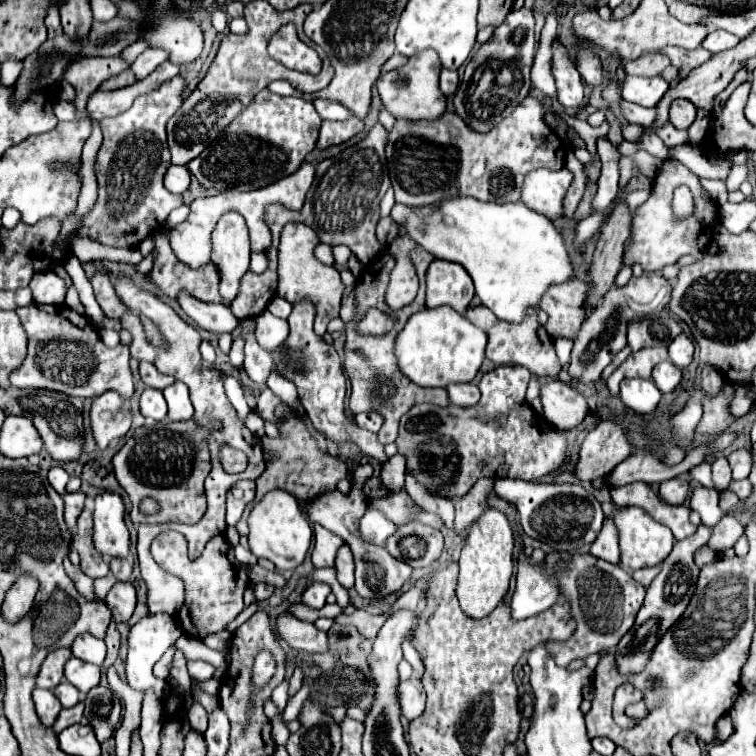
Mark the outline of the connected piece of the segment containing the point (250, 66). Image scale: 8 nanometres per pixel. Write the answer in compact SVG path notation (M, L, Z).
M251 1L245 5L245 21L249 25L249 33L223 37L219 53L217 53L213 65L209 67L209 73L197 85L197 89L183 101L183 107L167 123L167 141L169 141L173 165L187 165L191 159L195 159L209 143L213 143L213 139L217 139L217 135L229 125L229 121L233 121L239 115L239 111L243 111L247 107L247 103L253 99L253 95L257 91L265 89L271 81L287 79L301 93L315 93L331 83L333 67L331 67L325 51L321 51L319 47L317 47L317 51L323 59L323 69L319 75L309 75L309 73L287 69L283 63L275 61L267 53L269 39L287 23L293 23L297 27L299 39L305 41L301 27L311 9L313 7L307 3L299 5L295 9L289 9L289 11L275 11L275 8L267 1Z

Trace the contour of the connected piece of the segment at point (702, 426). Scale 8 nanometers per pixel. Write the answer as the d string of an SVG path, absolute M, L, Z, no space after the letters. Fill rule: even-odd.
M723 391L713 399L703 393L703 411L705 413L703 413L701 423L697 425L697 433L707 435L707 433L725 431L733 423L733 417L727 413L727 407L729 407L729 403L723 397Z

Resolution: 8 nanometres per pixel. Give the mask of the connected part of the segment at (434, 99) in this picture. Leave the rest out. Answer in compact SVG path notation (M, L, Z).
M423 51L421 55L413 55L401 69L383 73L377 79L377 91L381 95L385 109L395 119L413 119L413 121L439 119L447 107L447 99L439 89L439 73L441 73L441 61L437 59L435 51Z

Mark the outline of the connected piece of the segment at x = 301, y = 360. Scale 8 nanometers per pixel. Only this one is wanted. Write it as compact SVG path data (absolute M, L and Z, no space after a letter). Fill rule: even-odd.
M301 299L293 305L293 311L289 315L289 339L281 345L281 349L273 355L277 369L297 385L299 389L299 399L305 407L307 417L311 419L313 427L317 431L323 431L327 437L335 441L353 441L361 451L369 457L375 457L379 463L387 461L385 449L379 443L375 433L359 429L353 421L347 419L343 399L345 399L345 375L343 375L343 363L333 349L333 345L327 345L321 337L315 335L313 331L313 321L315 321L315 307L311 301Z

